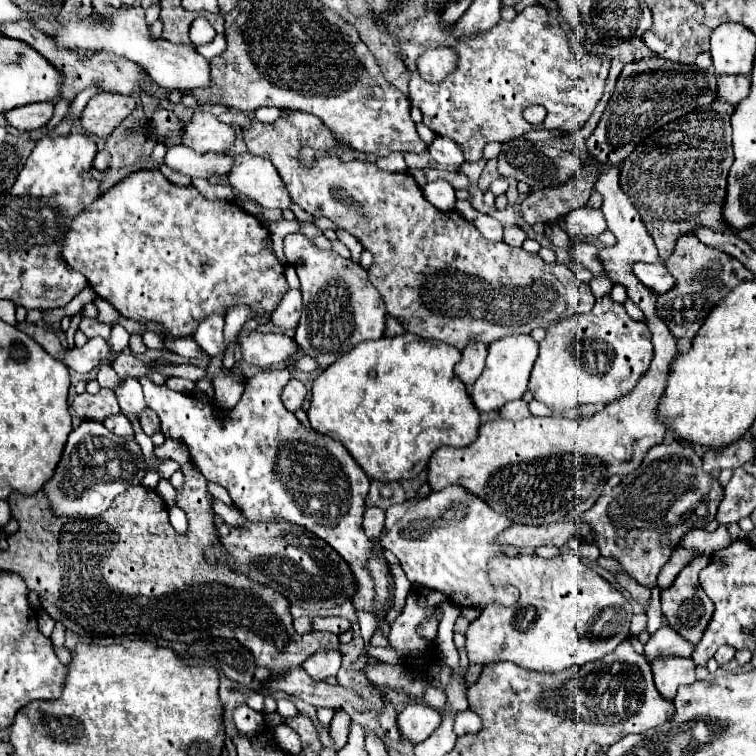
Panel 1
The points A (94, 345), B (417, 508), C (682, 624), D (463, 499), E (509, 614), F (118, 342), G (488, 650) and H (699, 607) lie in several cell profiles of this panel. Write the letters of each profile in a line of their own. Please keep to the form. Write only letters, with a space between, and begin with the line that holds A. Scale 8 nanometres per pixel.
A
B D
C H
E G
F

